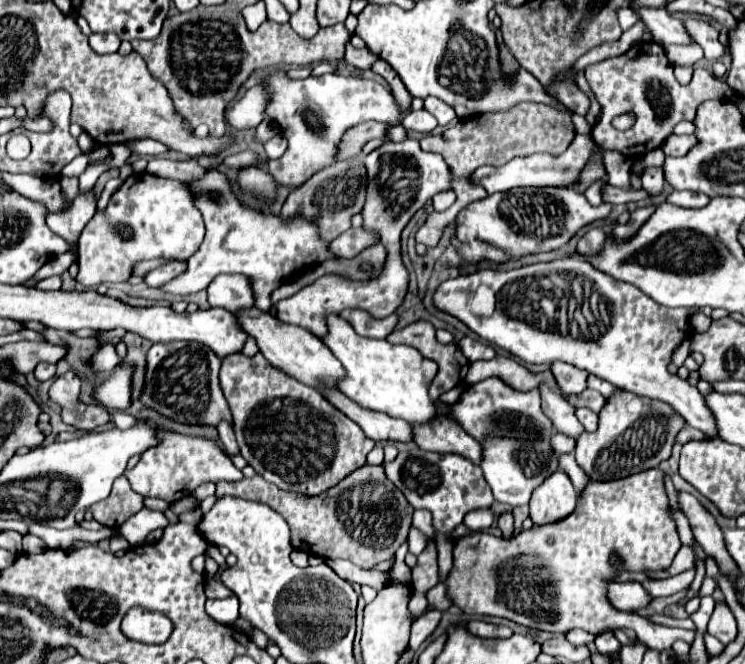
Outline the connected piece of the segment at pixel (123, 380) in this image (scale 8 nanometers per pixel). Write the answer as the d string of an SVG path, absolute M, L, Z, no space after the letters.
M120 362L106 380L94 386L92 398L108 410L128 410L132 404L134 362Z

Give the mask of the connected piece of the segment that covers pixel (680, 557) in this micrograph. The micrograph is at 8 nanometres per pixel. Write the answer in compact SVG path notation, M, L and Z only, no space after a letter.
M682 546L676 554L670 568L668 570L658 570L658 572L646 572L646 576L650 578L670 578L670 576L676 576L680 572L686 572L694 566L694 552L690 550L689 546Z

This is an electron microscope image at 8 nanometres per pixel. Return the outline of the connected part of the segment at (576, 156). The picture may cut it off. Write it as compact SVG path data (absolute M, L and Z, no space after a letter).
M576 134L574 144L560 156L552 156L552 154L532 154L532 156L524 156L524 158L516 158L510 160L508 164L500 166L500 168L478 168L472 174L472 182L480 184L486 188L488 194L496 194L496 192L508 192L512 188L548 188L548 186L556 186L556 188L574 188L582 168L588 164L590 160L590 142L588 136L584 134Z

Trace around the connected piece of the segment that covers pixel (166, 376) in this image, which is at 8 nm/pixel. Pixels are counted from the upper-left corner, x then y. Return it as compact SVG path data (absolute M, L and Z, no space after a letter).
M156 342L148 352L146 390L142 402L156 412L178 422L200 422L216 426L220 420L232 420L228 402L218 384L220 360L210 348L190 342Z

